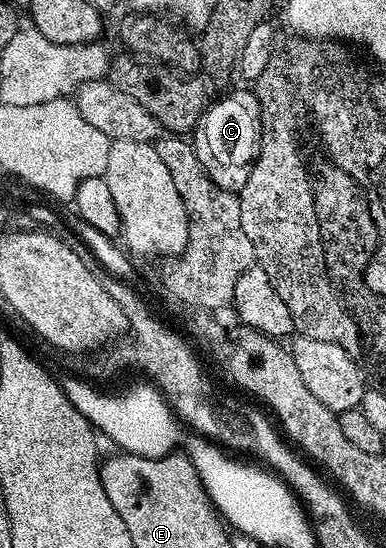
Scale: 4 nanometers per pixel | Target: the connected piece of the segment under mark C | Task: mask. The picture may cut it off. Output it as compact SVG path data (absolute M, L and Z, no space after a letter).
M251 89L236 90L209 105L194 130L194 145L202 168L218 188L238 192L246 184L260 150L260 105Z

